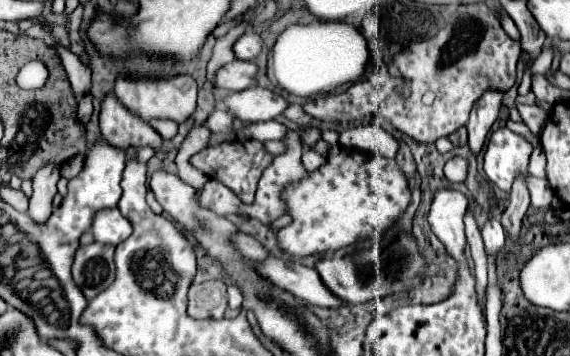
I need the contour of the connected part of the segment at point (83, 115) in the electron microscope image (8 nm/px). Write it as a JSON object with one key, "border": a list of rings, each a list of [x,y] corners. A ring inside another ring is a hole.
{"border":[[[85,93],[83,97],[79,97],[79,111],[77,111],[79,121],[81,123],[87,123],[89,117],[91,117],[91,111],[93,111],[93,107],[91,107],[91,95]]]}

